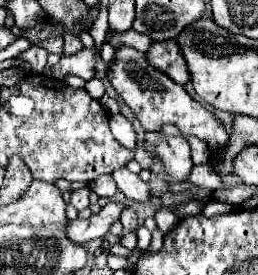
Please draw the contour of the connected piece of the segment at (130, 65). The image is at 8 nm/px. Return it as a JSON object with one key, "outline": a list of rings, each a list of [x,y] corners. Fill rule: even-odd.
{"outline":[[[117,47],[115,61],[111,65],[111,71],[107,71],[107,75],[119,97],[133,109],[145,131],[159,131],[167,123],[177,125],[183,131],[183,135],[197,135],[199,139],[203,139],[211,155],[219,157],[221,149],[225,147],[225,139],[229,137],[225,127],[199,101],[191,99],[189,93],[183,89],[183,85],[165,77],[165,73],[149,67],[147,57],[141,51],[129,47]]]}

